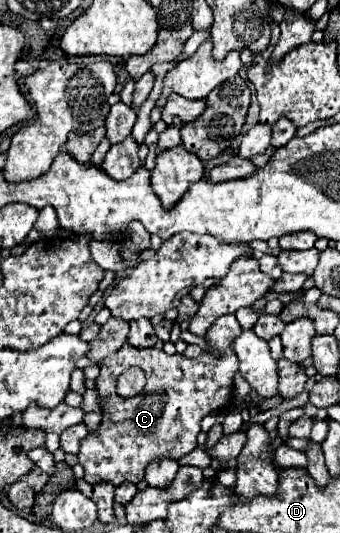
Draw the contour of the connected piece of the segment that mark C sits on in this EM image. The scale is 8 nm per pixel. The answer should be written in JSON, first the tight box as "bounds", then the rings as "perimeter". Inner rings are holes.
{"bounds":[78,314,242,486],"perimeter":[[[234,314],[218,318],[208,330],[206,340],[210,346],[224,352],[222,358],[214,358],[208,352],[202,352],[198,358],[186,358],[180,354],[168,356],[158,348],[134,350],[130,344],[124,344],[118,352],[106,356],[98,364],[100,374],[96,378],[96,392],[102,396],[102,424],[96,432],[82,438],[78,452],[78,462],[86,472],[84,480],[88,484],[112,482],[114,486],[120,486],[122,482],[138,484],[152,460],[180,460],[190,454],[198,446],[196,436],[202,418],[226,408],[232,400],[238,358],[234,358],[234,352],[230,350],[230,338],[240,332],[242,328]],[[132,366],[146,372],[146,388],[134,398],[120,398],[116,394],[116,378],[122,370]]]}

